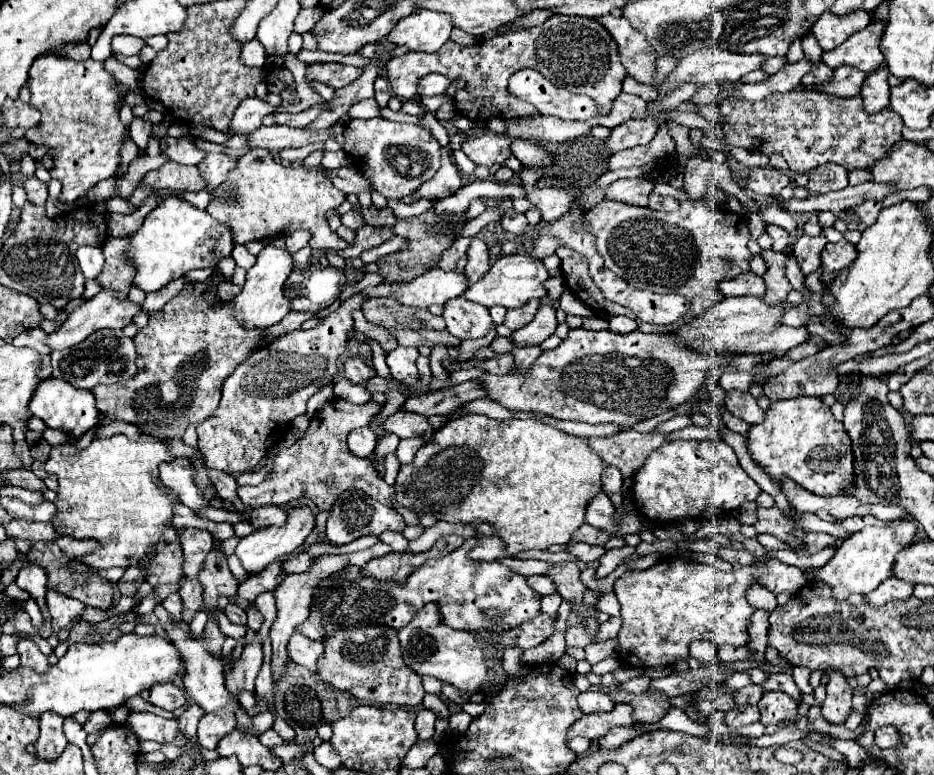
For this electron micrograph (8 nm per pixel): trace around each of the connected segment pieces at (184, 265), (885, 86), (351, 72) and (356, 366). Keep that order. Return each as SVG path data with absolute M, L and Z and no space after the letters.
M177 196L163 198L163 202L145 216L141 228L133 232L129 240L131 248L127 248L127 260L135 262L135 282L131 284L145 294L157 292L193 268L217 266L219 258L229 256L233 250L233 238L225 224L219 224L205 210L193 208Z
M879 66L875 72L867 74L867 80L861 88L861 98L867 112L881 112L889 106L889 82L887 82L887 66Z
M313 64L307 68L305 80L307 82L321 82L327 84L331 88L343 88L347 84L351 84L353 80L357 80L361 76L363 68L355 68L355 66L347 66L347 64Z
M349 358L343 366L343 372L345 372L345 378L349 378L353 384L365 384L375 376L375 370L367 366L361 358Z

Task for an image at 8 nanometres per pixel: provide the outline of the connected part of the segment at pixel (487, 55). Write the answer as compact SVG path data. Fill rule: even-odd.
M551 16L541 26L507 32L471 46L447 42L433 54L407 52L403 56L391 58L387 62L387 80L393 88L393 94L401 100L413 100L417 82L429 72L443 74L451 82L465 80L467 88L459 88L455 92L455 110L459 114L473 122L485 118L511 120L540 115L531 104L513 98L507 92L509 76L523 68L535 68L555 86L589 96L595 100L601 114L611 112L611 104L621 94L621 84L627 76L627 70L623 68L617 54L617 44L599 22L583 16Z

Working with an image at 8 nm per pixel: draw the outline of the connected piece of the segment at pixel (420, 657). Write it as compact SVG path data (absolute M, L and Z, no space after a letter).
M429 602L415 612L413 620L397 632L405 664L419 676L433 676L445 684L455 686L461 694L481 690L487 678L487 666L481 646L467 630L453 630L441 622L437 604Z

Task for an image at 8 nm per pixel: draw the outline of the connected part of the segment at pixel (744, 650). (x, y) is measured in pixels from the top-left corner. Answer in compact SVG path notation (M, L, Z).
M723 645L718 648L717 656L723 663L744 661L749 659L750 650L747 646L735 648L731 645Z

